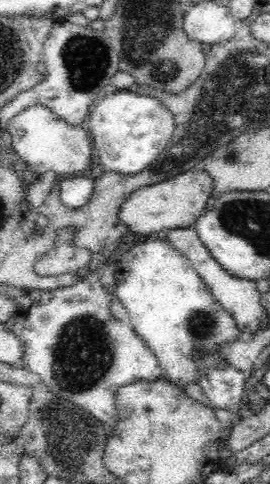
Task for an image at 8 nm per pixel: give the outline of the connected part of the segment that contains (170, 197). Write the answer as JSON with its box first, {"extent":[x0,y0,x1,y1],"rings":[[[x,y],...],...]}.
{"extent":[117,166,212,236],"rings":[[[201,166],[184,173],[171,180],[138,189],[127,197],[117,210],[119,224],[123,224],[123,229],[129,228],[137,234],[149,236],[165,229],[187,228],[198,214],[205,212],[212,198],[212,177]]]}

